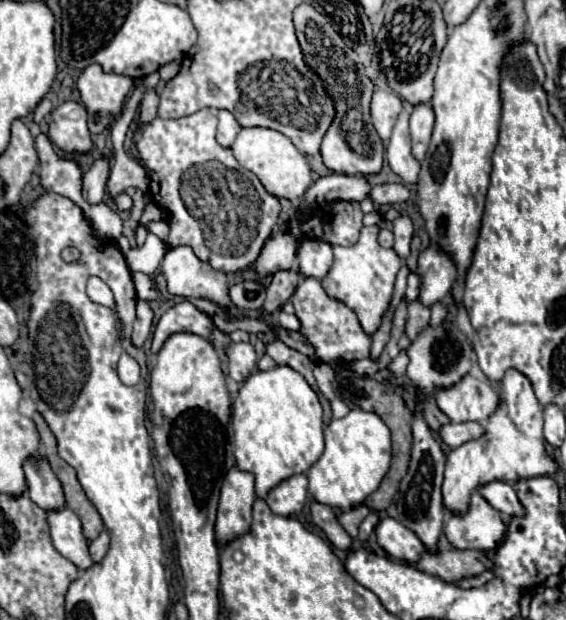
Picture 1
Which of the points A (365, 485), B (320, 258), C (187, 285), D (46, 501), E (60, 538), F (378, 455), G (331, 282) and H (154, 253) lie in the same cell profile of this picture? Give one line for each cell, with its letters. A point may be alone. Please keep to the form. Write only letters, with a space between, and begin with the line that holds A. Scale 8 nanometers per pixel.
A F
B
C
D
E
G
H

